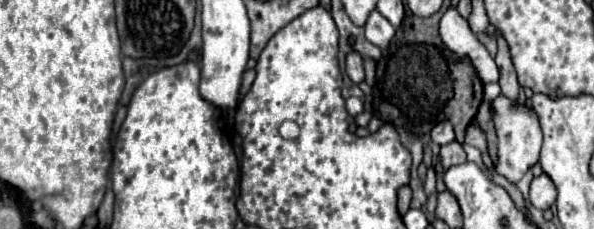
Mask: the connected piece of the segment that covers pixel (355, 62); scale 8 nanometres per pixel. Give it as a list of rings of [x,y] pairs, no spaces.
[[[349,51],[345,59],[345,71],[351,77],[353,83],[361,83],[365,73],[363,73],[363,57],[357,51]]]

